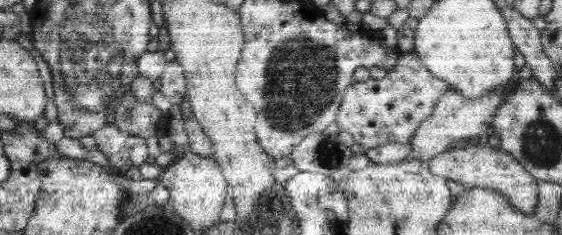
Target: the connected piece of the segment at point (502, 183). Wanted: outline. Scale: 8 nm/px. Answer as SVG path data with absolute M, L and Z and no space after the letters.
M461 143L432 157L429 168L434 175L452 179L468 188L486 187L499 191L507 198L510 206L522 213L533 214L537 206L538 180L501 147L492 147L489 144L469 146Z

